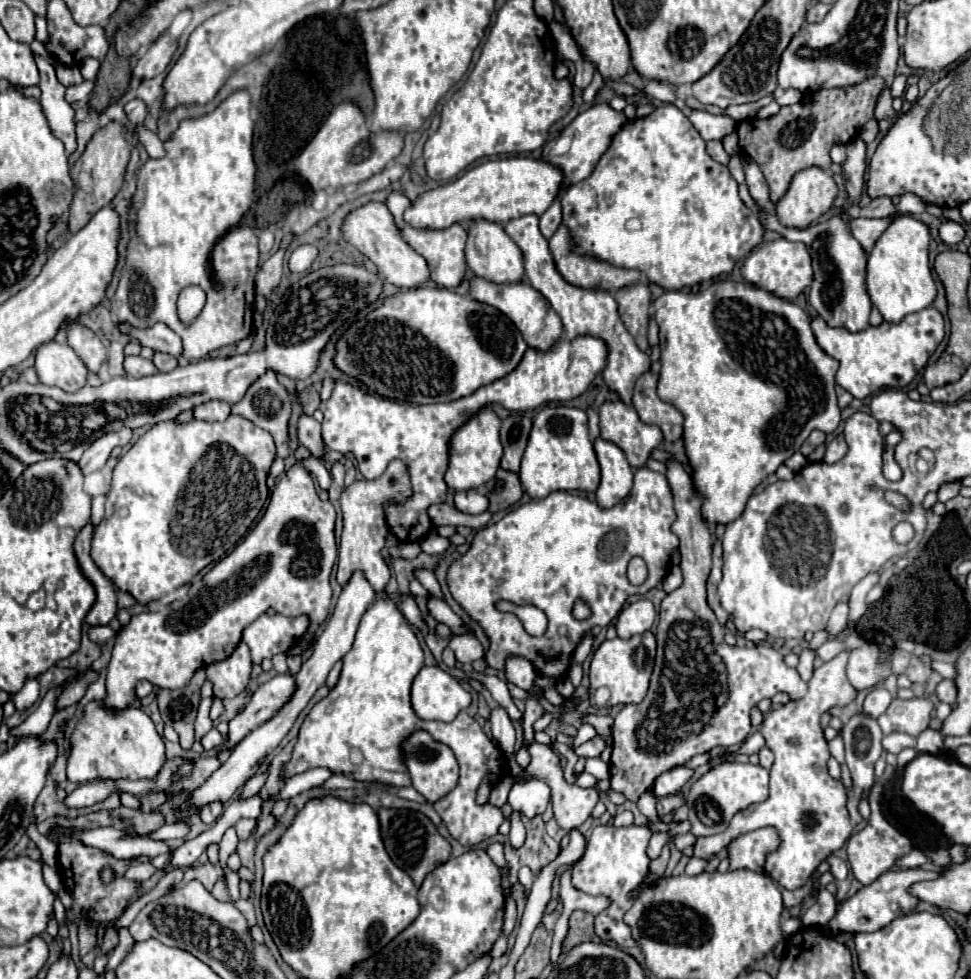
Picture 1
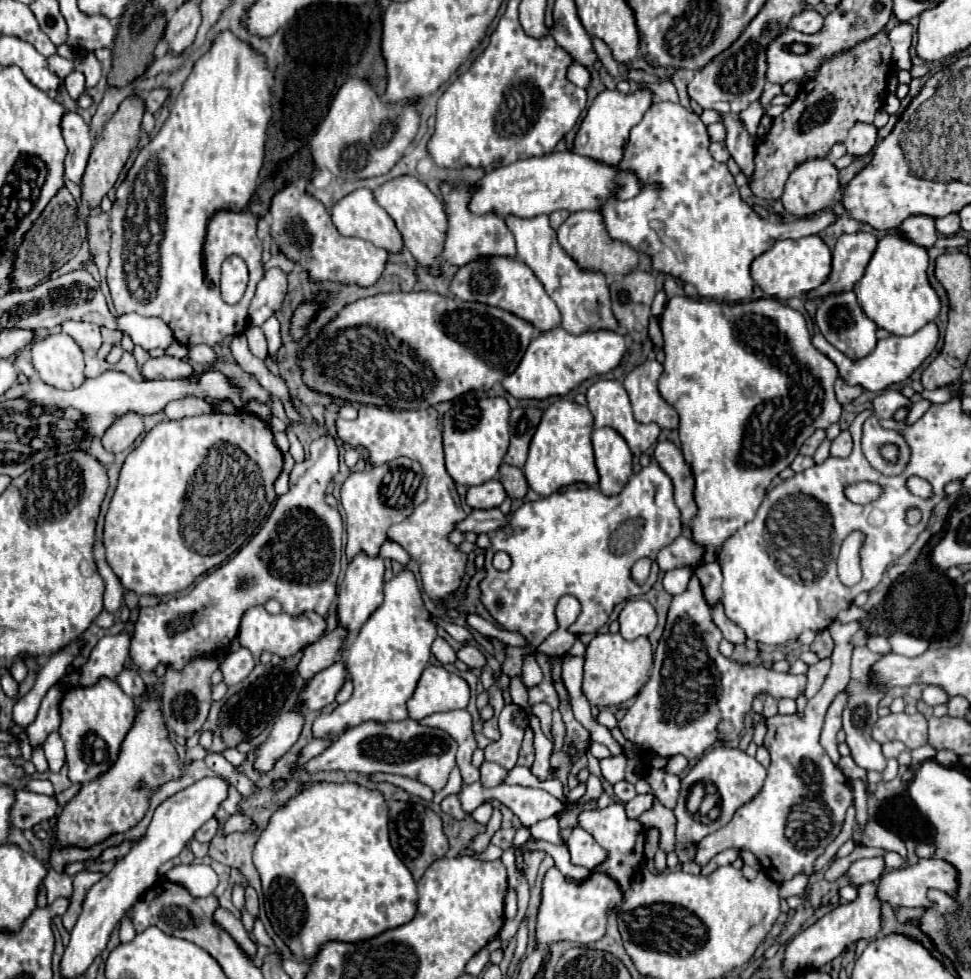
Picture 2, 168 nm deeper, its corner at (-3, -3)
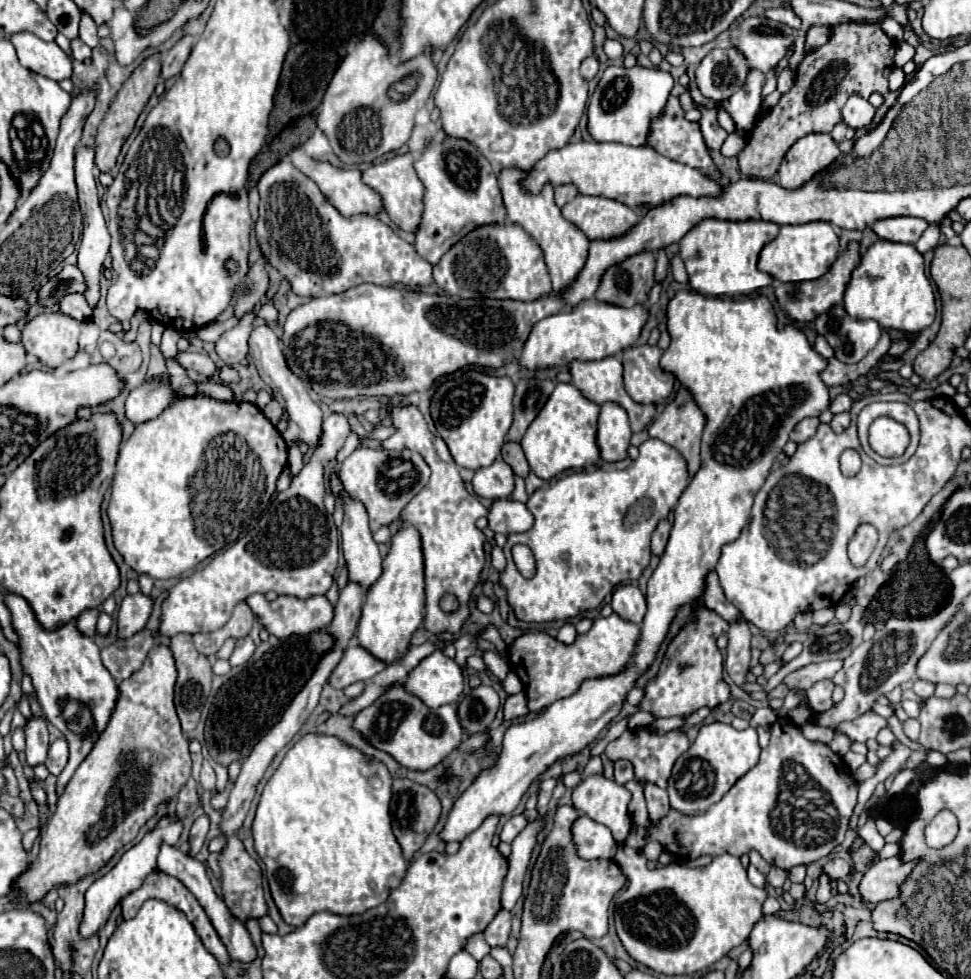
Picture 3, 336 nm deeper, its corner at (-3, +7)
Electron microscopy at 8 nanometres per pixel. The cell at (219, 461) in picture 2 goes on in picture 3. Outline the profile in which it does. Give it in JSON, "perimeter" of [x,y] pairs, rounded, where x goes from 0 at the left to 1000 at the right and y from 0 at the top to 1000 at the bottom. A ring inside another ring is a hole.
{"perimeter":[[[207,403],[188,406],[180,412],[176,412],[162,428],[141,434],[139,440],[135,442],[135,446],[125,455],[123,469],[120,469],[120,481],[118,481],[118,487],[114,493],[114,512],[112,512],[112,520],[110,520],[114,538],[116,538],[118,559],[129,569],[131,577],[135,581],[139,581],[143,587],[151,585],[158,591],[184,589],[186,585],[199,581],[201,577],[205,577],[209,571],[213,571],[221,563],[242,555],[248,549],[248,544],[256,538],[256,534],[275,520],[275,516],[283,504],[285,487],[289,485],[294,475],[296,475],[296,455],[294,455],[289,442],[277,432],[277,428],[269,422],[267,416],[263,416],[261,412],[248,412],[248,410],[232,412],[232,410],[223,410],[223,408],[207,406]]]}

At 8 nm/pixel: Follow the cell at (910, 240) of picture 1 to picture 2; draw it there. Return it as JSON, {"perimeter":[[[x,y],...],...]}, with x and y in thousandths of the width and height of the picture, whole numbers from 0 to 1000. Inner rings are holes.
{"perimeter":[[[918,236],[905,244],[903,254],[891,275],[889,285],[878,293],[883,307],[891,322],[920,342],[940,342],[953,330],[967,322],[969,307],[955,285],[957,263],[955,254],[932,244],[928,238]]]}

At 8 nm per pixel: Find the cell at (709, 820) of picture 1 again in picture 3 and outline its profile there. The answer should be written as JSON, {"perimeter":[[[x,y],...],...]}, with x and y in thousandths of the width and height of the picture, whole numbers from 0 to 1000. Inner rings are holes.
{"perimeter":[[[740,736],[722,741],[720,751],[710,767],[705,767],[705,771],[701,771],[693,781],[693,790],[687,802],[691,824],[705,832],[726,828],[730,822],[738,820],[761,794],[765,794],[771,785],[780,781],[782,769],[784,765],[780,759],[780,747],[775,743],[759,747],[753,741]]]}

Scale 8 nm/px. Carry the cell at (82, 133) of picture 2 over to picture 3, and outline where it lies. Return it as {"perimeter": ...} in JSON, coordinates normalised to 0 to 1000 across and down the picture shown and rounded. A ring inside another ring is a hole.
{"perimeter":[[[81,148],[79,150],[79,158],[77,158],[77,183],[79,183],[79,193],[81,193],[81,211],[85,218],[85,244],[83,244],[83,252],[81,252],[81,277],[88,281],[88,305],[92,309],[92,314],[100,314],[102,307],[102,281],[104,281],[104,273],[106,267],[112,258],[112,236],[106,224],[106,218],[102,213],[102,201],[100,201],[100,187],[98,187],[98,179],[96,179],[96,171],[98,171],[98,156],[92,150]]]}

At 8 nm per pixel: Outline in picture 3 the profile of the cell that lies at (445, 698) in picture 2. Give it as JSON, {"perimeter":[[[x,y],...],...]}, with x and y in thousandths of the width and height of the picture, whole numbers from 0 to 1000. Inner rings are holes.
{"perimeter":[[[446,665],[415,696],[415,702],[432,712],[440,722],[471,718],[477,708],[477,700],[479,694],[475,681],[456,669],[456,665]]]}

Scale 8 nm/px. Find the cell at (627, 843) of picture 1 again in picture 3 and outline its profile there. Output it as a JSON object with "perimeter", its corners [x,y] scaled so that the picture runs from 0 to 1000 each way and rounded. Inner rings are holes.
{"perimeter":[[[619,790],[598,796],[590,806],[590,824],[627,845],[635,859],[644,859],[650,847],[650,835],[646,828],[648,818],[648,808]]]}

